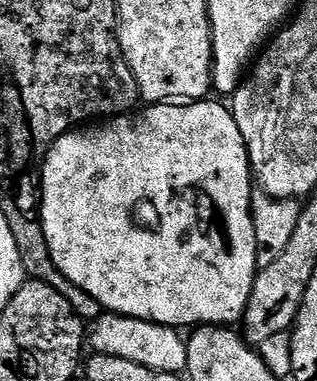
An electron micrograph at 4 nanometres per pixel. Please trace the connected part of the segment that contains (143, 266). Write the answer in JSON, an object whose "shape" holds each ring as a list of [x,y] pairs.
{"shape":[[[189,101],[184,105],[172,102],[146,106],[141,116],[126,113],[101,121],[94,131],[74,129],[65,132],[49,148],[39,176],[39,214],[45,244],[55,261],[55,265],[83,293],[87,293],[99,305],[114,315],[126,315],[132,319],[142,319],[158,323],[164,327],[196,329],[203,326],[229,327],[237,325],[245,318],[247,301],[251,297],[253,279],[257,276],[255,228],[252,224],[252,193],[255,179],[249,166],[249,150],[245,147],[243,133],[235,125],[235,117],[228,106],[210,101]]]}

